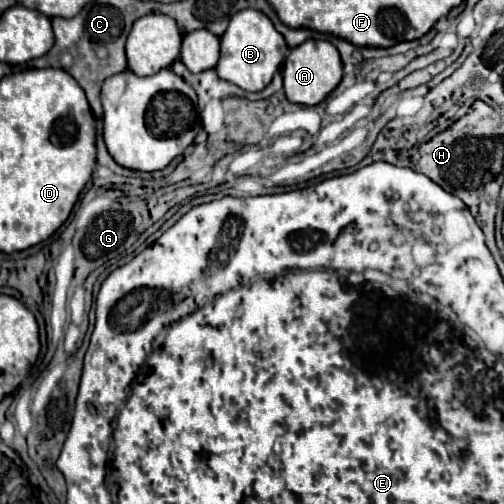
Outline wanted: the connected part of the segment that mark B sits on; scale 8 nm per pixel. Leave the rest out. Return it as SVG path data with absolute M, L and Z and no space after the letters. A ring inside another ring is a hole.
M243 9L241 13L235 13L227 31L221 35L221 59L215 67L217 75L229 83L235 83L237 87L253 93L265 89L279 65L283 63L289 47L283 39L283 35L273 27L269 17L257 9Z

